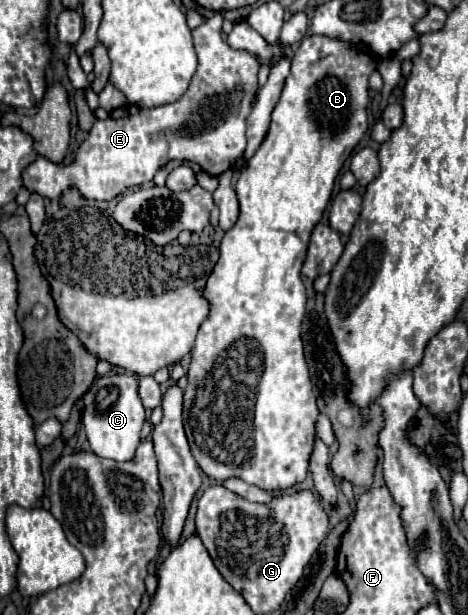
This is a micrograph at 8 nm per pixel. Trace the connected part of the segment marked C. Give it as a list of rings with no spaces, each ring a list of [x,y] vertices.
[[[130,373],[98,377],[90,391],[82,397],[84,415],[82,423],[92,451],[98,457],[108,457],[114,461],[130,461],[140,443],[140,429],[146,421],[142,401],[138,397],[138,377]]]

